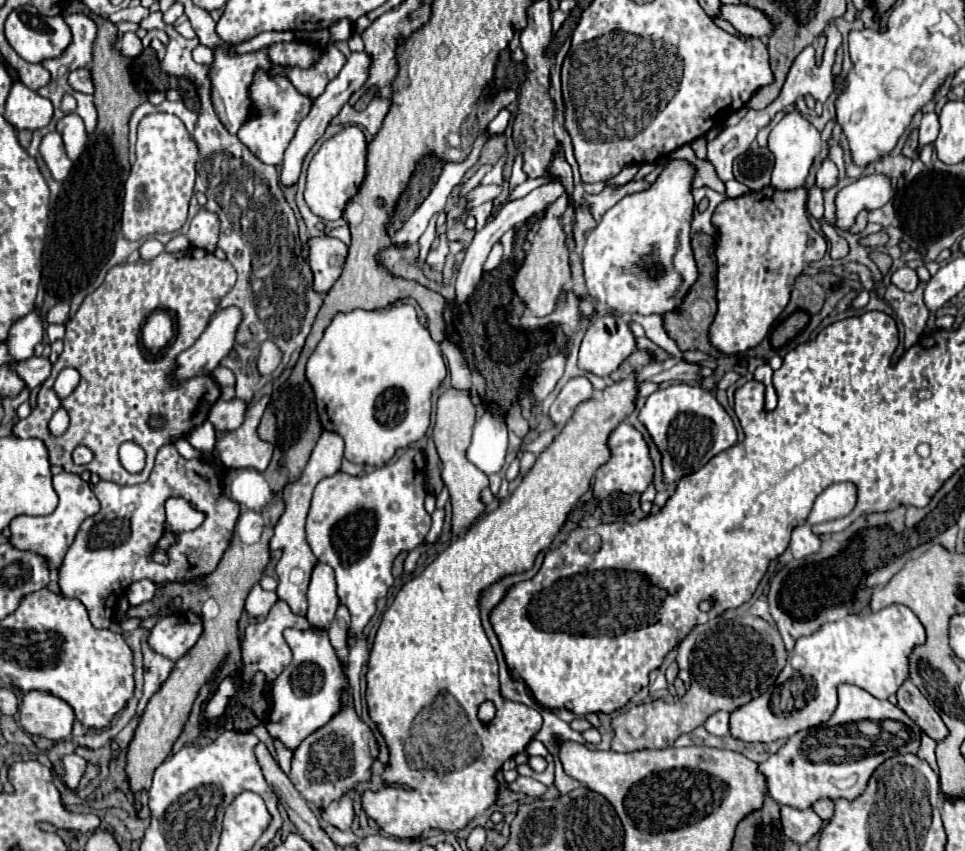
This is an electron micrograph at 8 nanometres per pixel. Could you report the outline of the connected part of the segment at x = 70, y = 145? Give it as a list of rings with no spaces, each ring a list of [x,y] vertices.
[[[65,114],[57,122],[57,132],[63,138],[69,160],[75,162],[79,158],[79,154],[83,152],[85,142],[87,142],[87,132],[85,132],[85,126],[83,126],[83,120],[77,114]]]

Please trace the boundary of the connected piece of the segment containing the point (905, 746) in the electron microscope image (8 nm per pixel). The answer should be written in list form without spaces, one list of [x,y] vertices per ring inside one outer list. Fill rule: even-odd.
[[[841,684],[837,692],[839,706],[831,720],[821,726],[797,732],[769,760],[759,764],[759,772],[767,778],[769,796],[777,804],[793,806],[795,810],[807,810],[821,798],[853,800],[865,790],[867,780],[881,762],[895,754],[917,752],[921,730],[903,710],[893,706],[889,700],[877,700],[859,686]],[[865,720],[875,722],[879,732],[873,736],[859,732],[857,724]],[[885,722],[897,722],[901,728],[897,732],[889,732],[883,728]]]

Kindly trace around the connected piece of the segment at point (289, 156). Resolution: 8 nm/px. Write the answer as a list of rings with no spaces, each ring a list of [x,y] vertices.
[[[353,52],[347,60],[347,64],[343,66],[343,70],[339,72],[339,76],[335,80],[331,80],[325,88],[325,92],[313,100],[313,108],[309,112],[309,116],[299,124],[297,128],[297,134],[295,138],[291,140],[289,148],[285,150],[285,158],[283,158],[283,168],[281,168],[281,184],[283,186],[291,186],[297,182],[299,178],[299,172],[301,172],[301,162],[305,158],[305,154],[311,150],[311,146],[315,144],[315,140],[319,140],[325,132],[325,128],[329,126],[329,122],[339,114],[339,110],[349,102],[351,94],[357,92],[363,84],[365,84],[365,78],[369,76],[369,66],[373,62],[373,56],[369,52]]]

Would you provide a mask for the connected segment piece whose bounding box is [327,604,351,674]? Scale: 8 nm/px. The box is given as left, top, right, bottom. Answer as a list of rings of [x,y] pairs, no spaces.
[[[341,604],[341,606],[337,608],[337,614],[335,614],[333,624],[331,624],[329,630],[327,630],[329,642],[331,642],[331,646],[333,646],[335,654],[337,654],[337,658],[341,658],[341,668],[345,670],[345,674],[347,674],[347,664],[349,664],[349,660],[347,660],[347,656],[349,656],[349,648],[347,648],[349,622],[351,622],[349,610]]]

